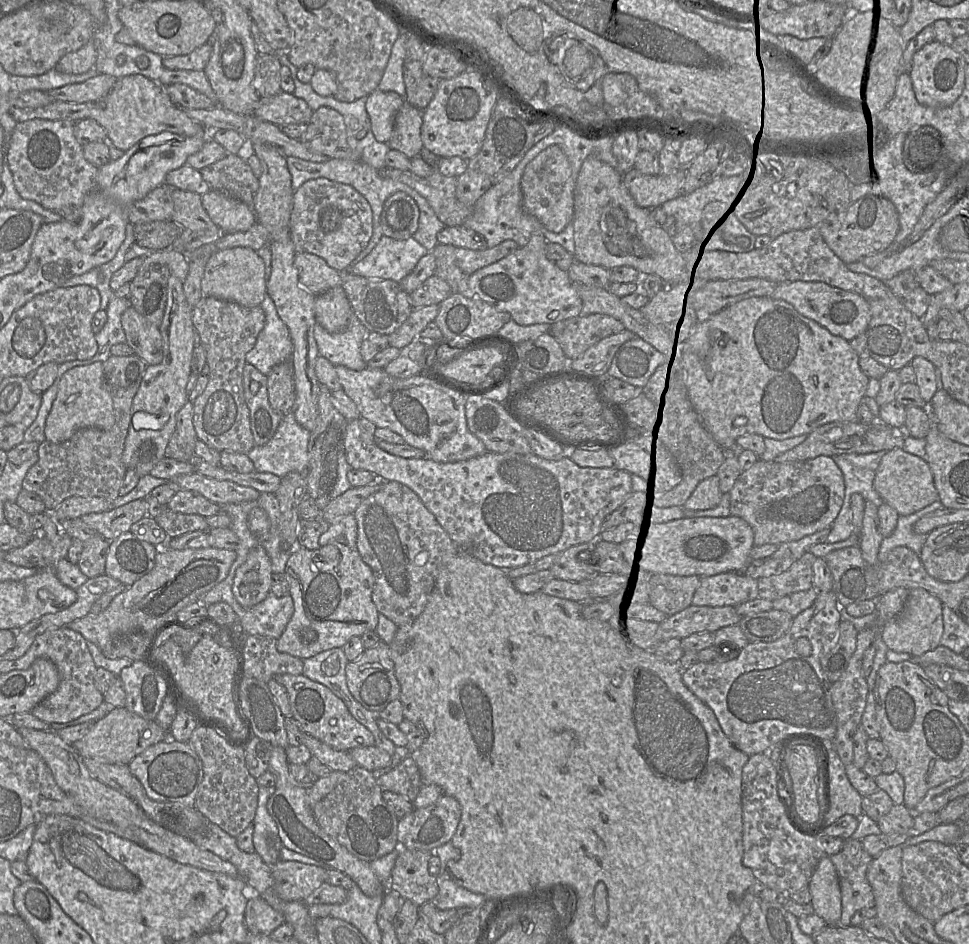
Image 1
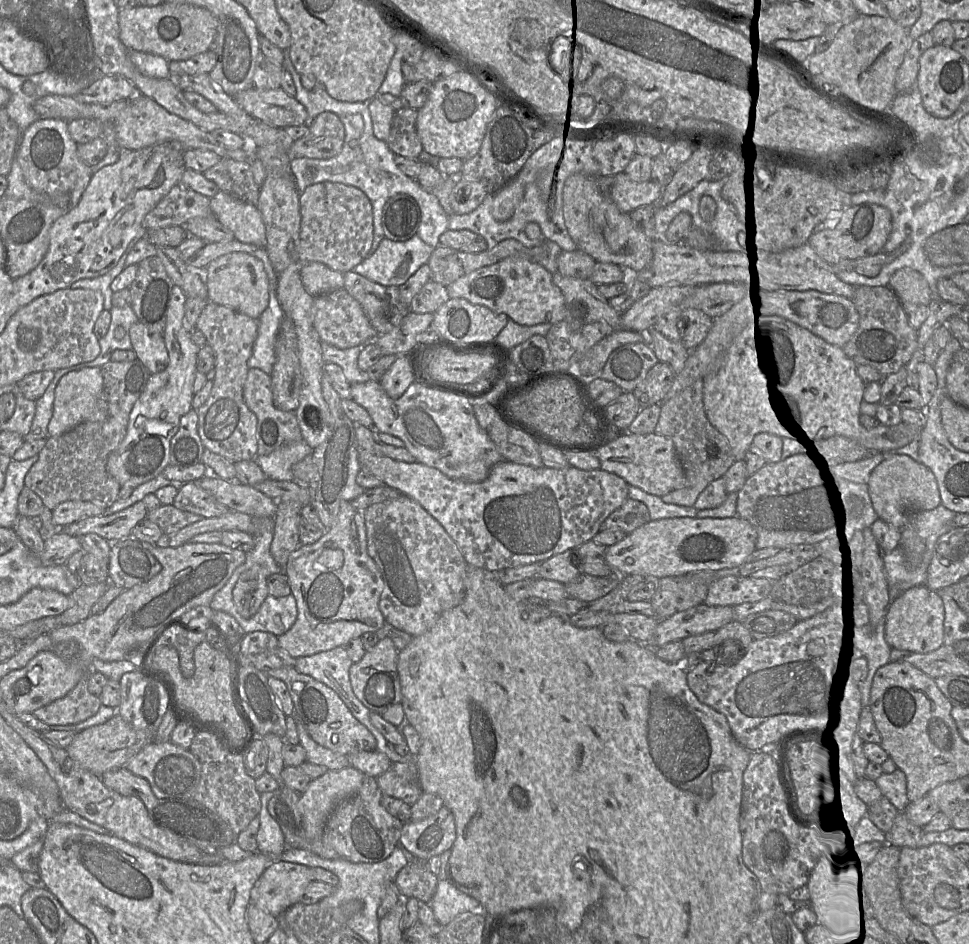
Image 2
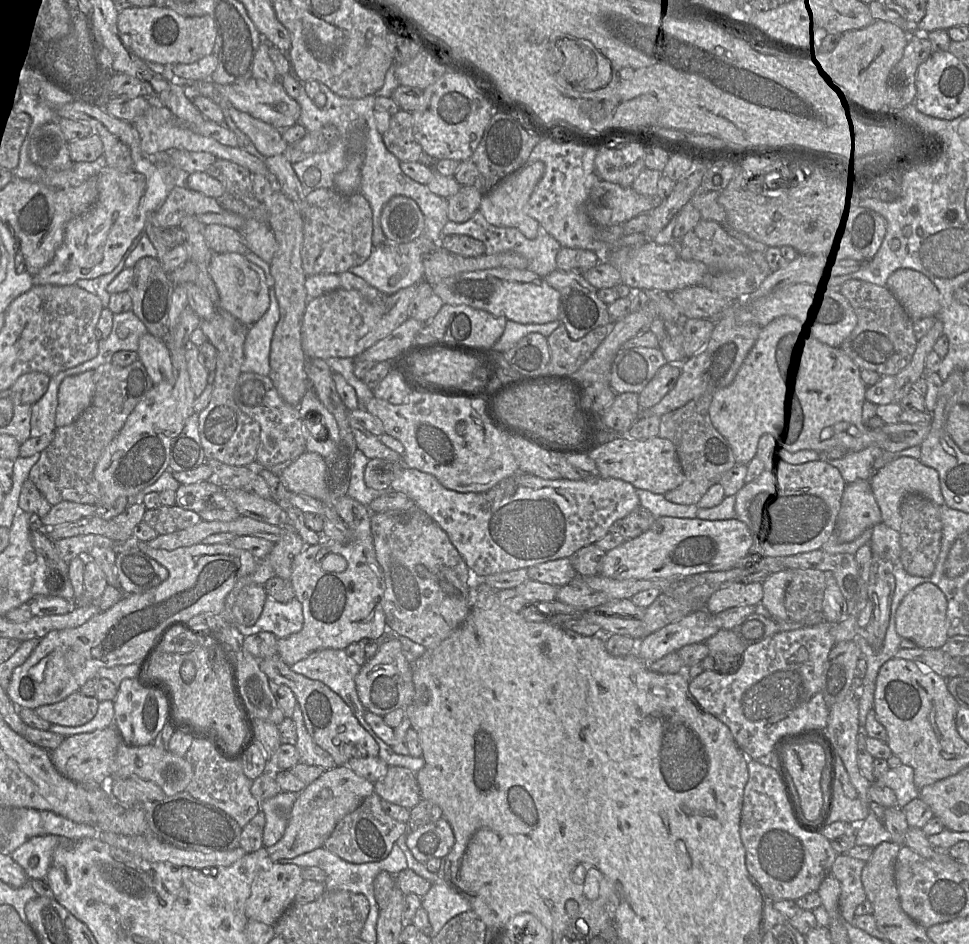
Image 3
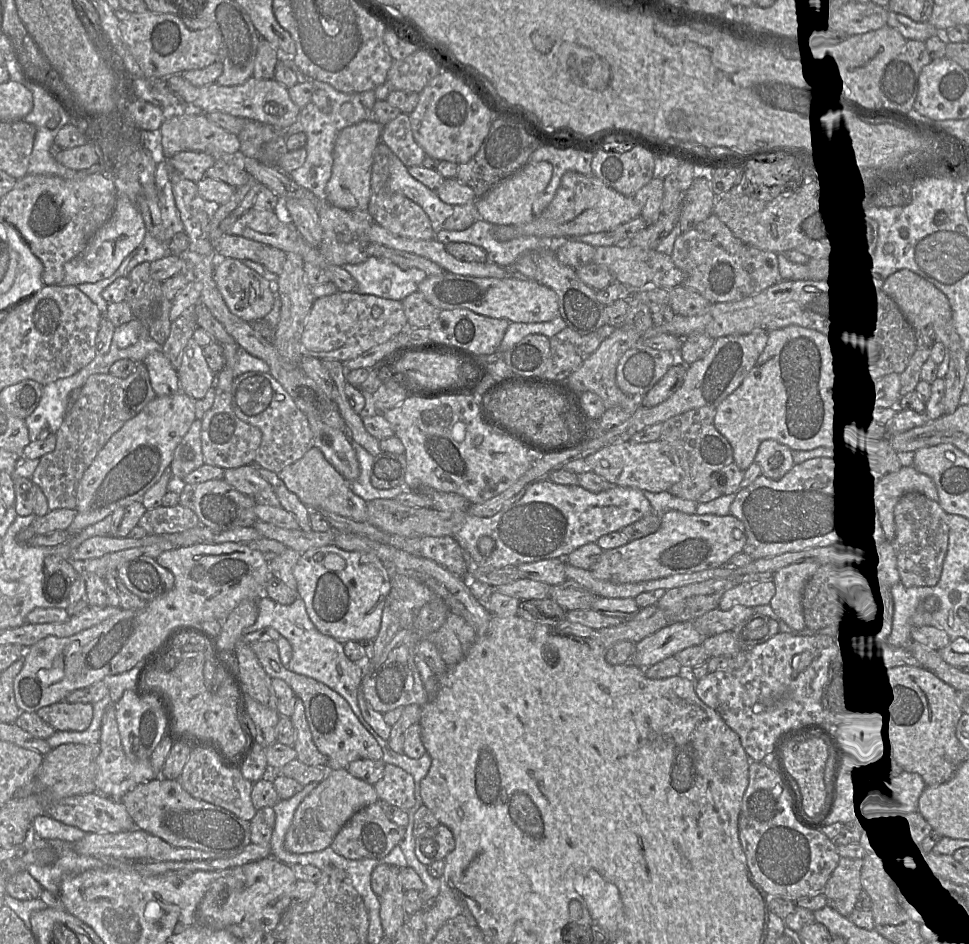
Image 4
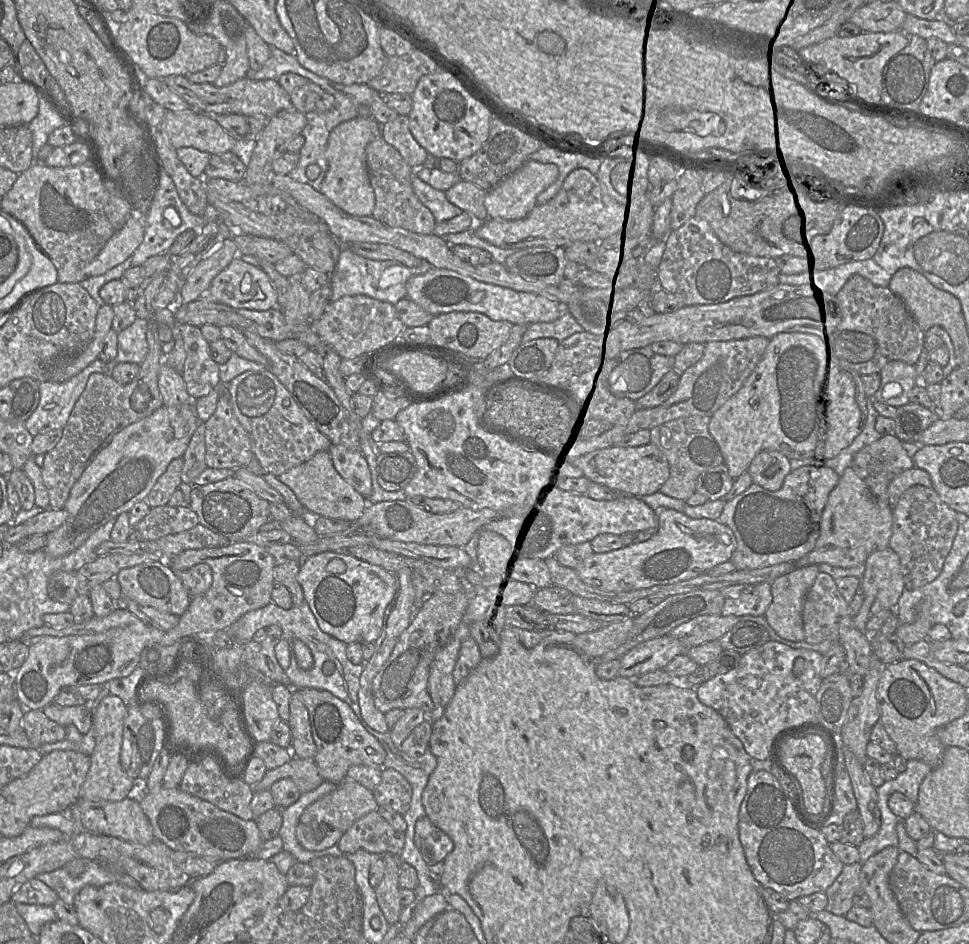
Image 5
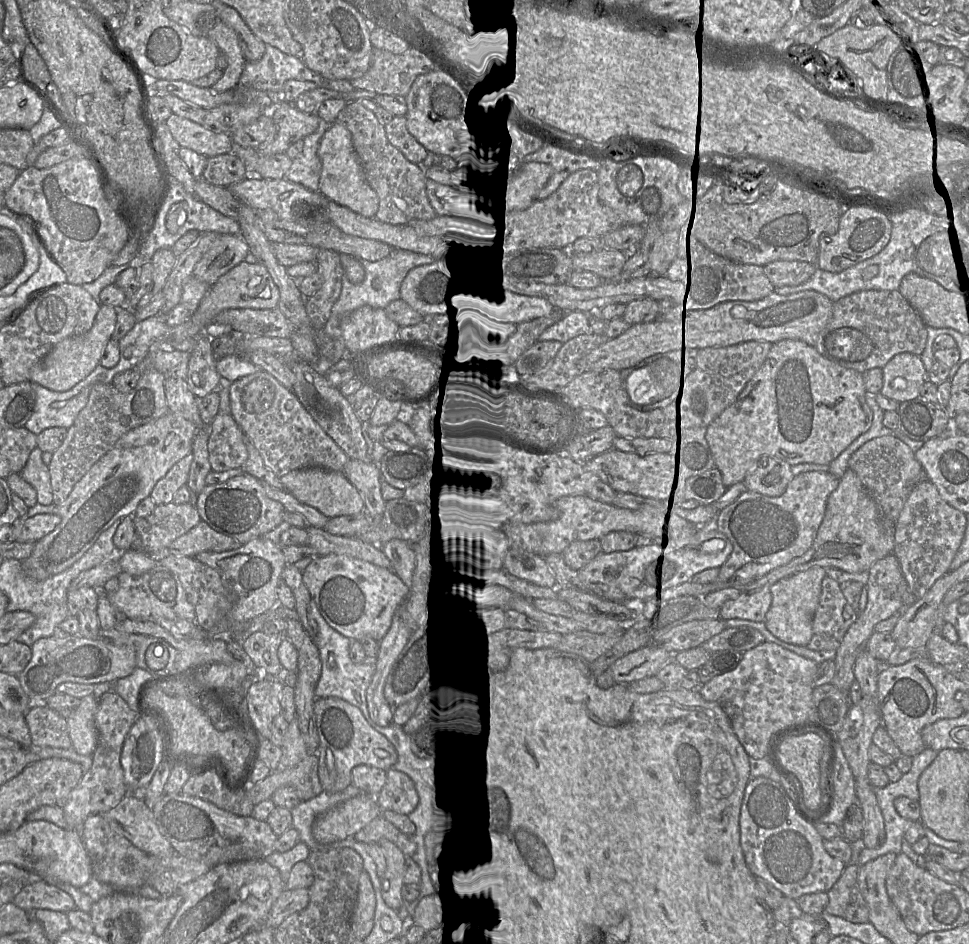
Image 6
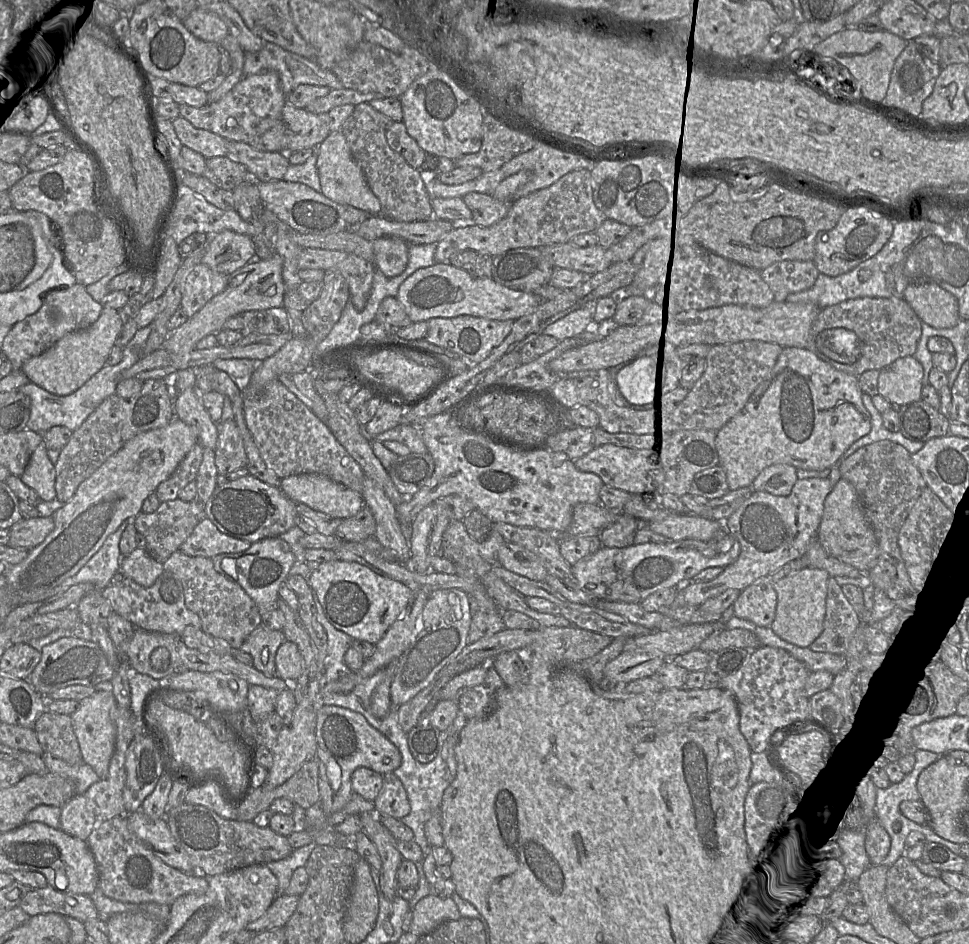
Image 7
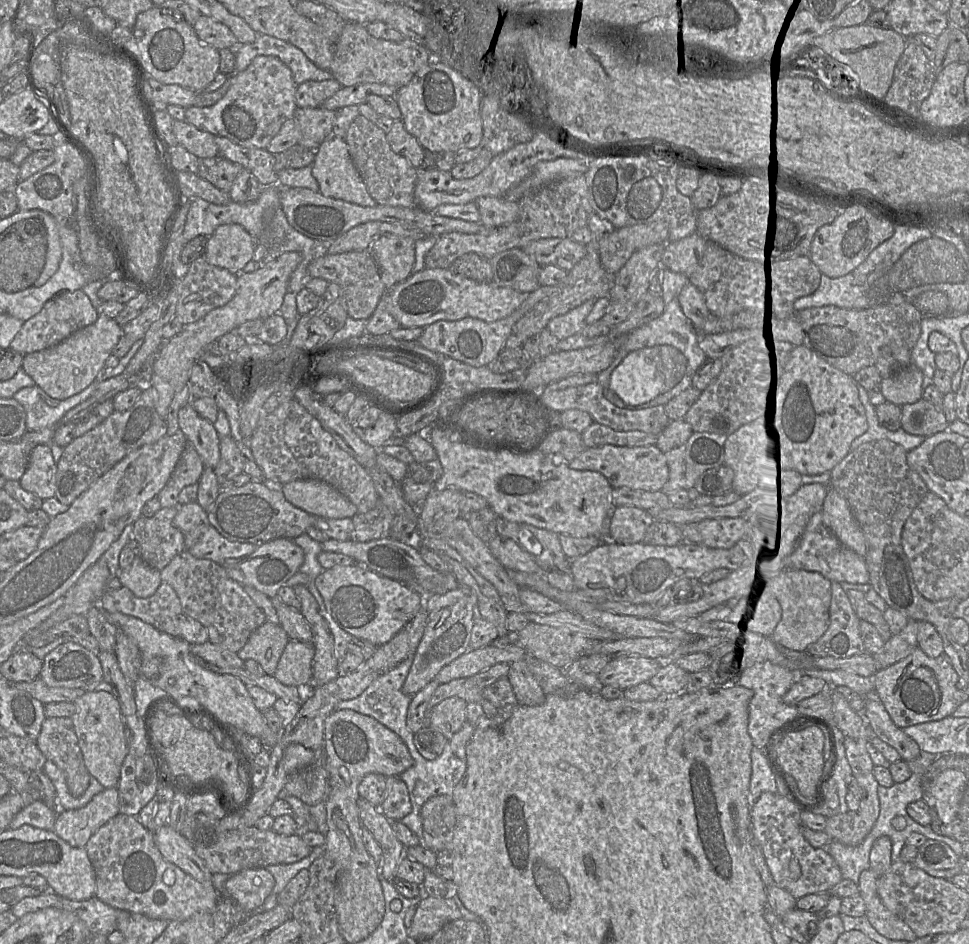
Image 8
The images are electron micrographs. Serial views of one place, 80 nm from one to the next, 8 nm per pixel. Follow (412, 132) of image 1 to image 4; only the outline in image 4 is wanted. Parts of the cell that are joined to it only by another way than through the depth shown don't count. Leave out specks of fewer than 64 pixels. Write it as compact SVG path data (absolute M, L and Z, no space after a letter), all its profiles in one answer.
M401 112L384 125L381 140L407 168L422 165L426 153L414 139L409 114Z

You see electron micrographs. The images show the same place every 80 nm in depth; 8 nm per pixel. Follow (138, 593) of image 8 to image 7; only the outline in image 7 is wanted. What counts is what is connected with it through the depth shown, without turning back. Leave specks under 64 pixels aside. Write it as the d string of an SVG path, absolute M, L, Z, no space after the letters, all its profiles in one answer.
M136 548L128 556L122 557L119 572L123 577L130 578L142 587L150 587L164 572L162 563L152 559L144 549Z

